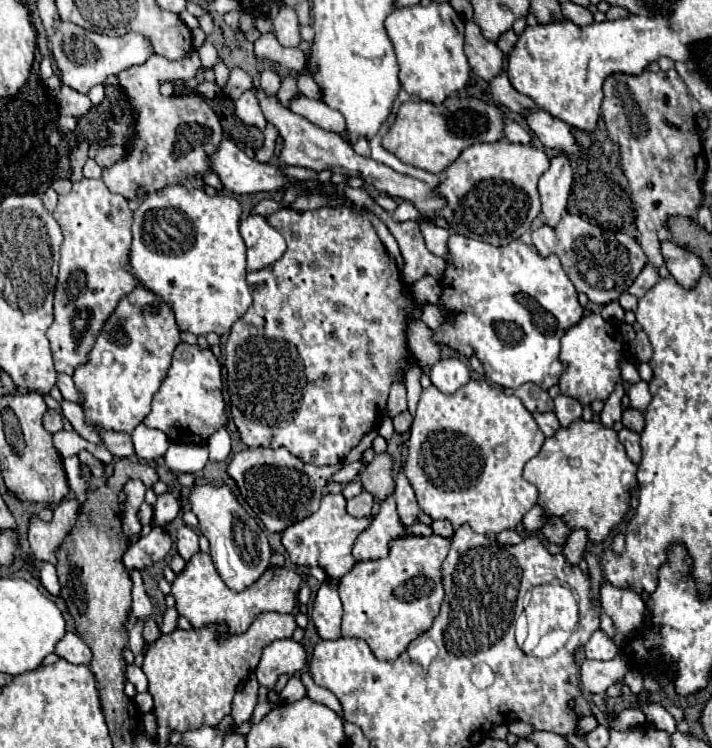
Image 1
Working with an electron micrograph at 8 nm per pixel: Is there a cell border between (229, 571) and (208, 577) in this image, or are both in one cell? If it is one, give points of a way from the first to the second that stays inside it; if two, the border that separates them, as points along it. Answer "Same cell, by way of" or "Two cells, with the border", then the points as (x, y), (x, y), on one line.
Two cells, with the border (209, 553), (220, 578), (234, 592), (247, 590), (256, 580), (260, 579), (260, 576), (268, 568), (271, 568)

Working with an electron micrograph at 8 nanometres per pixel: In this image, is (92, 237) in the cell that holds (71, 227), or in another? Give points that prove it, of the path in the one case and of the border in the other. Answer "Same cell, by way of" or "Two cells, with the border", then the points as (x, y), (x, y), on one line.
Same cell, by way of (83, 232)

